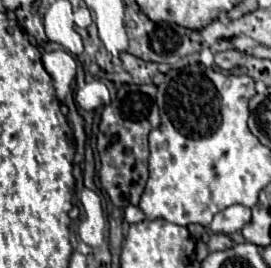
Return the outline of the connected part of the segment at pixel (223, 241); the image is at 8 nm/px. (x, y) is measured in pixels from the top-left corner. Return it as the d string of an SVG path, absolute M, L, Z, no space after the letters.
M210 234L210 238L208 238L208 250L210 252L214 252L214 250L226 250L226 248L230 248L234 242L230 240L230 236L226 236L226 234Z

